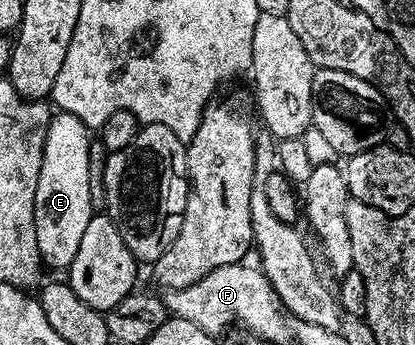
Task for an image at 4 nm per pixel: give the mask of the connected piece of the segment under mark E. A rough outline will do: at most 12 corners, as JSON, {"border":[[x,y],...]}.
{"border":[[49,119],[35,187],[41,260],[68,270],[95,216],[90,126]]}

